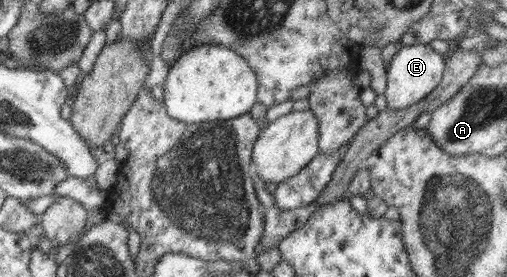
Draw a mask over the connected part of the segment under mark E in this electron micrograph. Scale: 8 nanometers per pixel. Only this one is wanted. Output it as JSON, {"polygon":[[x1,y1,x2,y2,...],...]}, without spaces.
{"polygon":[[428,44,415,46,398,46,398,51,392,57,391,64,386,70,387,83,384,95,389,109,405,109,423,100,442,80,446,56,439,54]]}

